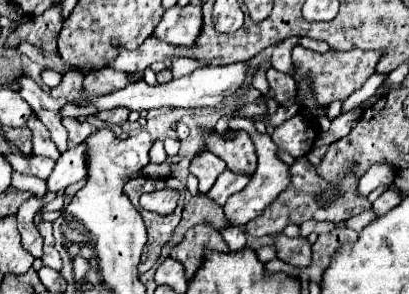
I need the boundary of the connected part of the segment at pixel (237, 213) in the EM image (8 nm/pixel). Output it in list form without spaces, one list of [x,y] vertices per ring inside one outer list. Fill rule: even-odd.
[[[235,117],[235,119],[229,119],[229,129],[245,129],[257,151],[259,151],[259,169],[257,169],[257,175],[253,175],[253,179],[247,183],[245,189],[241,189],[239,193],[231,195],[223,207],[225,211],[225,219],[227,219],[227,225],[245,225],[249,223],[251,219],[255,219],[287,185],[289,185],[289,167],[277,159],[275,155],[275,143],[271,141],[271,137],[265,133],[265,135],[259,135],[253,127],[253,121],[245,119],[245,117]]]

